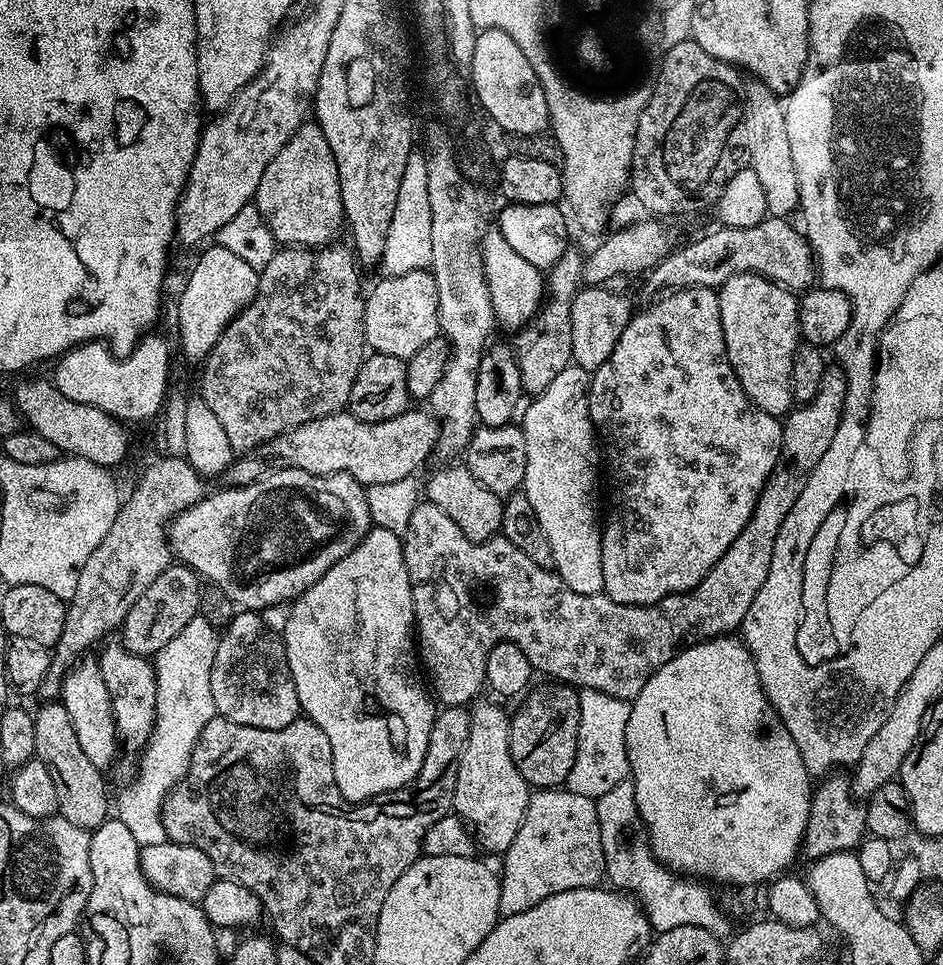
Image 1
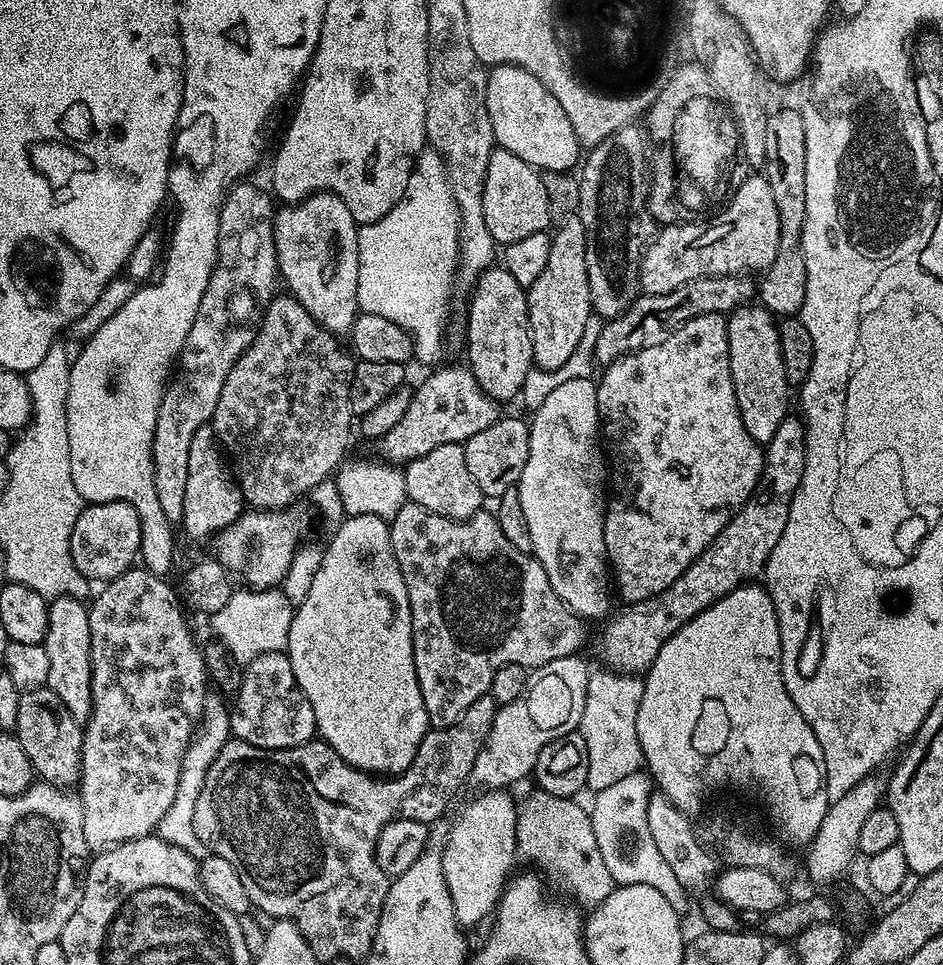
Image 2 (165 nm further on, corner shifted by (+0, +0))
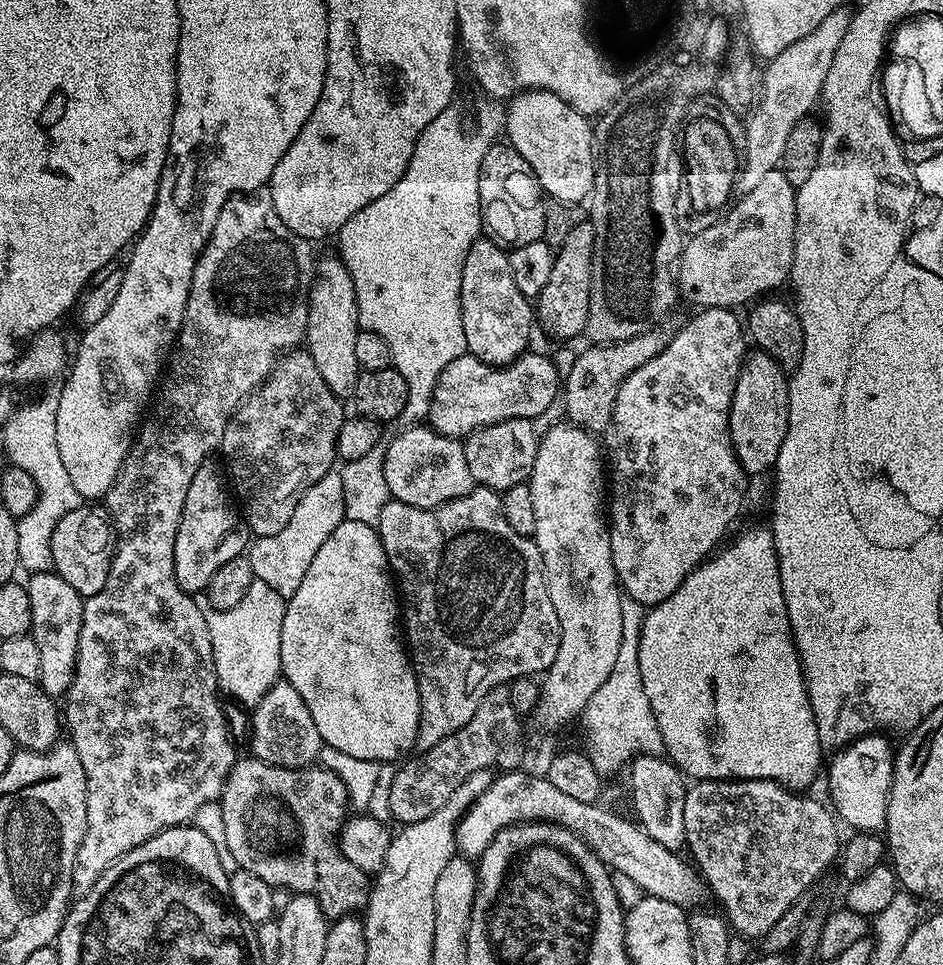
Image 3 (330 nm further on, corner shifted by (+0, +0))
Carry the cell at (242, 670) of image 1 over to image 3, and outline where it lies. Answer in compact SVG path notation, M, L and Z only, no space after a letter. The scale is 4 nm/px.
M277 681L255 705L253 712L251 753L255 759L283 768L305 768L317 761L324 745L321 734L306 702L288 681Z

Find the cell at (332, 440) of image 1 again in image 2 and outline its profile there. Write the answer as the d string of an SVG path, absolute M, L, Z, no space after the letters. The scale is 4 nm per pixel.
M464 366L439 368L432 370L437 372L430 373L420 385L415 385L406 415L398 421L394 430L378 441L379 455L387 463L403 466L414 458L422 458L422 454L430 454L430 450L438 450L438 446L463 444L478 434L478 430L486 430L486 426L494 426L494 422L500 419L501 405L491 400L482 386L478 386L471 370Z

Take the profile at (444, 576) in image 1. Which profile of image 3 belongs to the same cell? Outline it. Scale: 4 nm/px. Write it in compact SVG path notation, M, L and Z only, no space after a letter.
M476 486L462 498L439 504L437 508L419 508L401 500L389 499L378 521L380 541L388 559L389 569L394 573L399 595L402 597L402 620L403 623L404 620L408 623L406 648L410 653L412 667L416 669L416 681L420 691L420 721L415 743L415 747L420 750L438 746L442 738L454 734L454 730L462 730L462 726L466 726L466 722L474 718L478 702L482 702L482 698L486 698L486 694L492 688L507 685L517 680L519 676L535 677L537 674L547 672L558 654L560 623L554 610L554 602L550 602L548 584L544 581L544 564L540 561L540 551L535 539L514 534L514 530L510 530L510 522L506 522L506 514L502 514L500 497L501 493L494 488Z

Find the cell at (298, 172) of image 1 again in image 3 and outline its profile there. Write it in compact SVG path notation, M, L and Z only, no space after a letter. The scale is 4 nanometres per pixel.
M339 255L319 257L314 268L314 279L308 294L308 335L306 351L314 358L318 374L322 374L326 386L335 396L351 398L354 386L358 386L361 366L354 355L354 342L358 331L358 313L354 282L350 270Z

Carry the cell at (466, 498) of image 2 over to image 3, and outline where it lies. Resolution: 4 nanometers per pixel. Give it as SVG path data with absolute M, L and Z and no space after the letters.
M413 426L398 434L385 450L384 466L386 486L389 487L391 499L401 500L410 506L437 508L439 504L462 498L474 487L463 443L455 436L444 436L441 432L435 432L430 426Z

